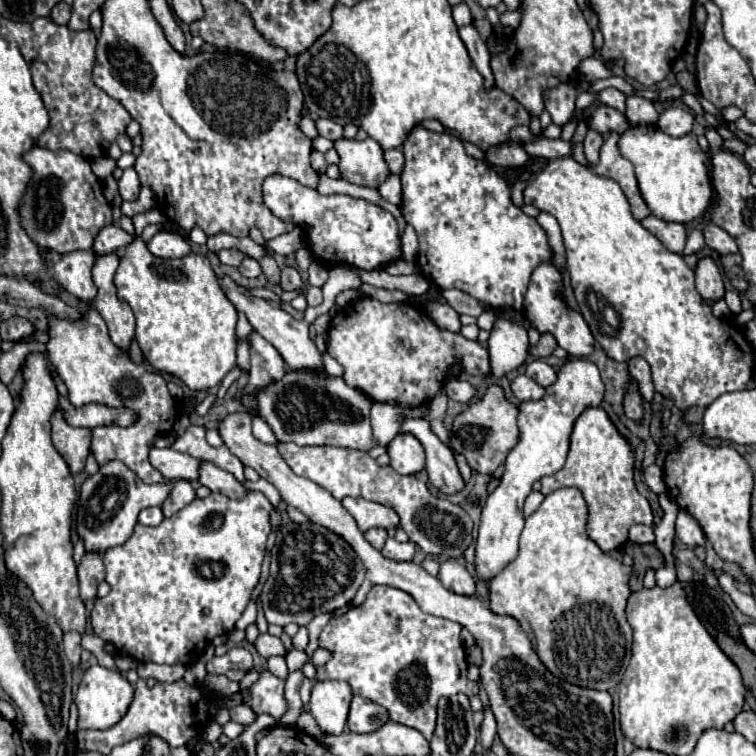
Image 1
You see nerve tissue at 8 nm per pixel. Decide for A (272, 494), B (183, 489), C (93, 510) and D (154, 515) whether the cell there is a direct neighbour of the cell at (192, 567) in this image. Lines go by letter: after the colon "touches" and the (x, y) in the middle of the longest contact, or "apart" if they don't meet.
A: touches (265, 496)
B: touches (180, 510)
C: touches (123, 542)
D: touches (150, 525)

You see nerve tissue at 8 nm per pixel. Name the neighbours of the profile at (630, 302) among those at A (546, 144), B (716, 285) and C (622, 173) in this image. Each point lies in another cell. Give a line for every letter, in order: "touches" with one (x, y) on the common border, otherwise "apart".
A: touches (557, 156)
B: touches (695, 288)
C: touches (620, 190)

